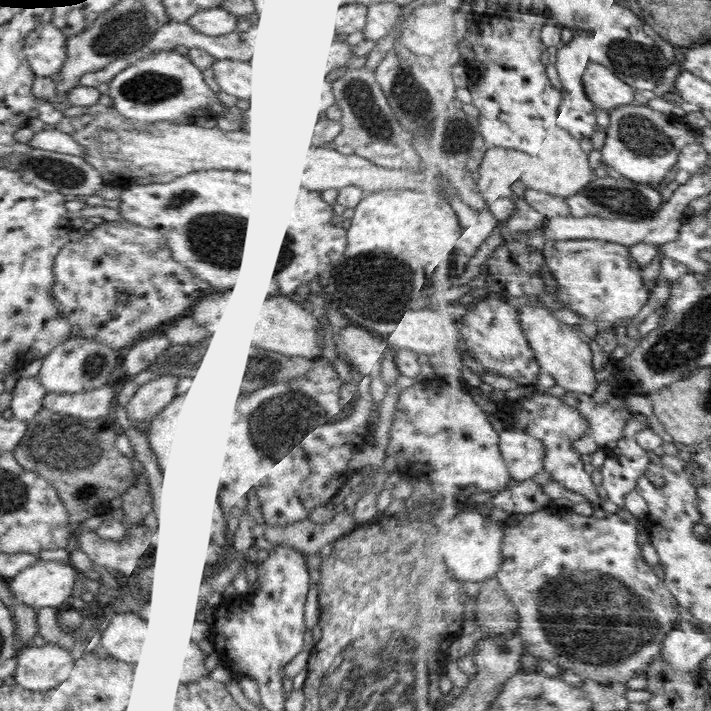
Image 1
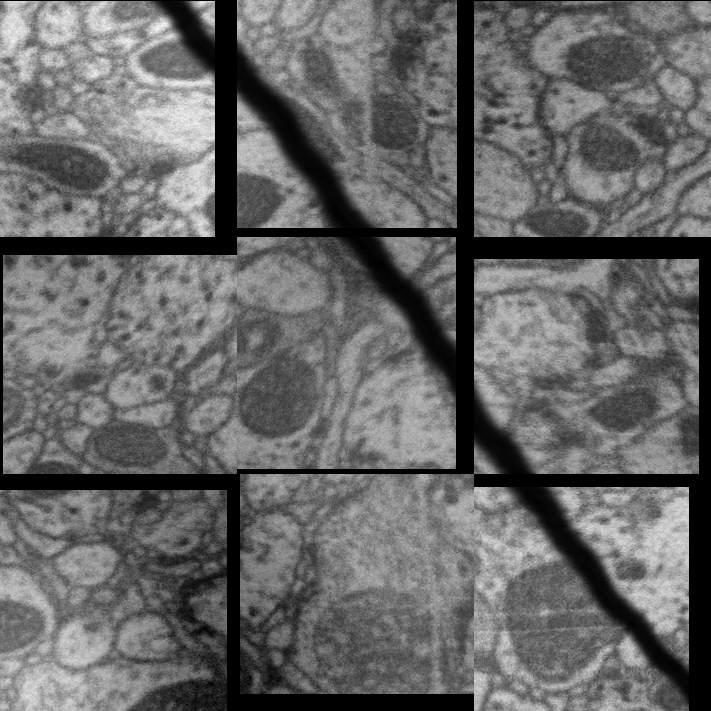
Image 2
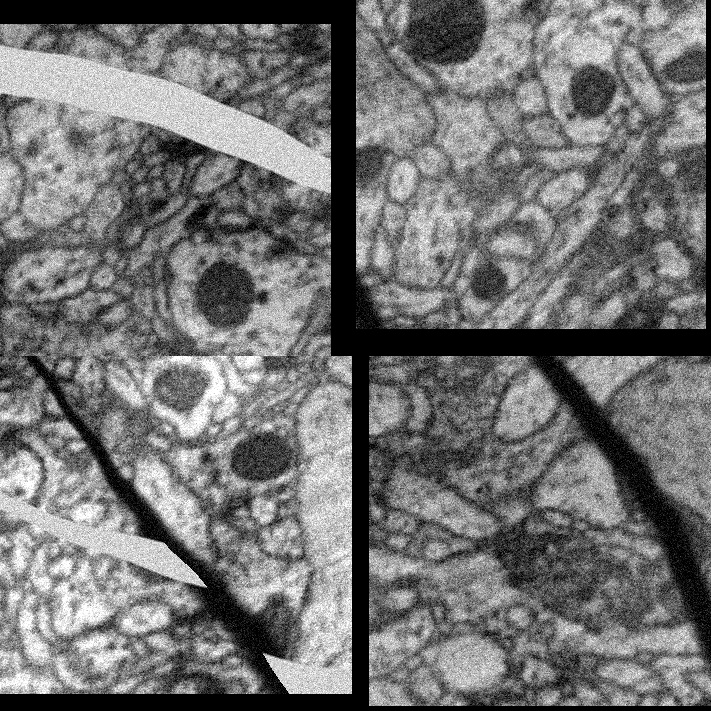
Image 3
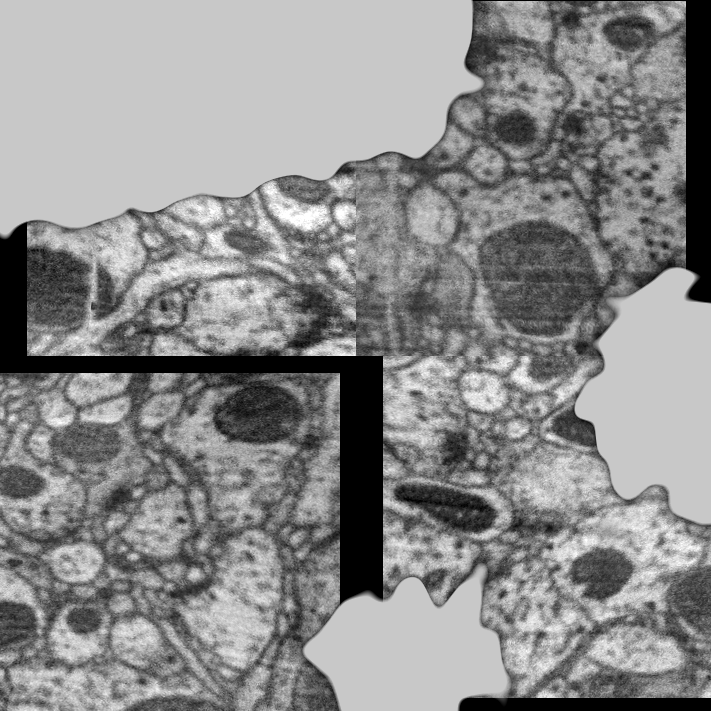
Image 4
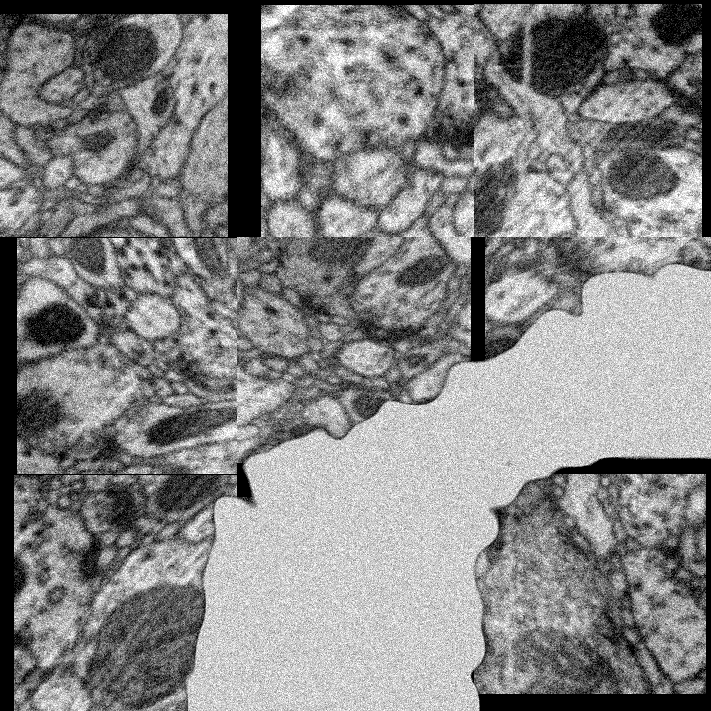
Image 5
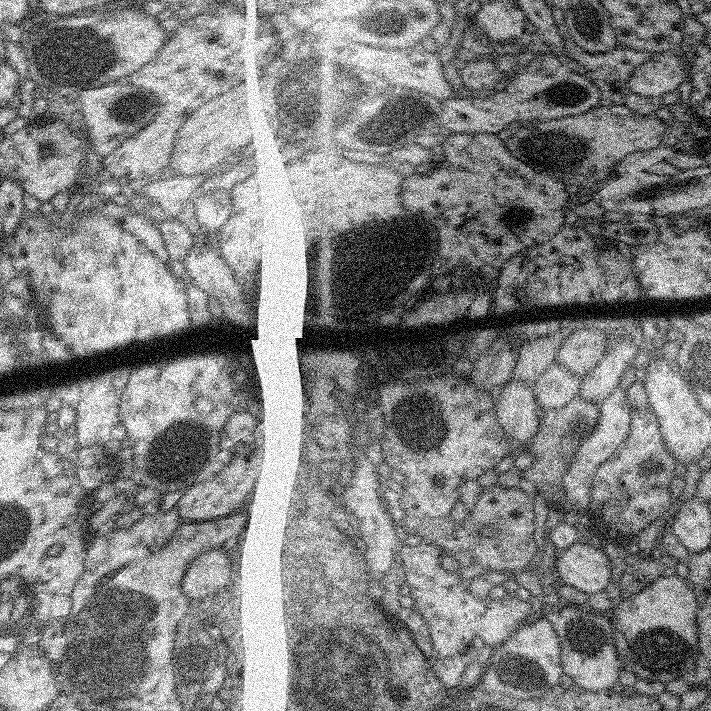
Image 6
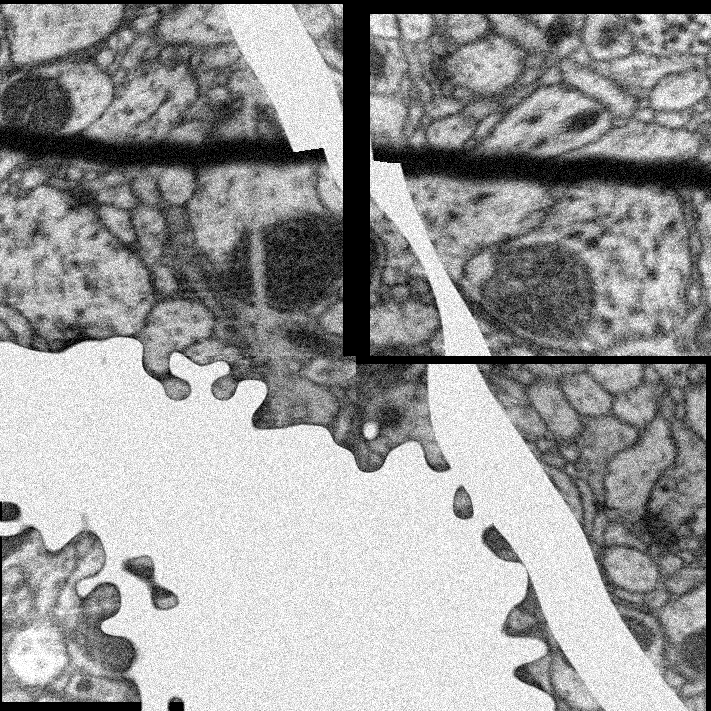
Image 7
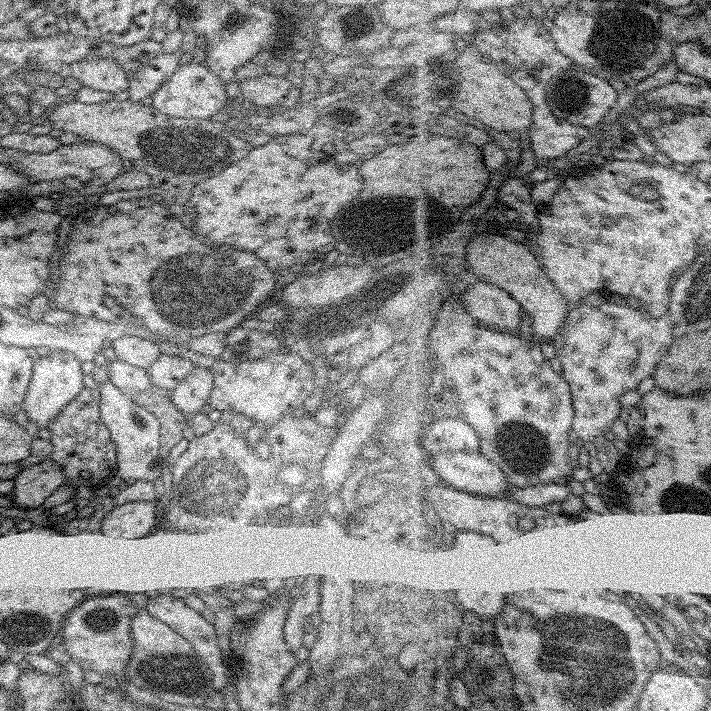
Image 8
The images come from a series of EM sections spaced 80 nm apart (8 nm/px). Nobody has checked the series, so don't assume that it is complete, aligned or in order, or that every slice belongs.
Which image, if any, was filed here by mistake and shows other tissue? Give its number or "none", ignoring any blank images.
3

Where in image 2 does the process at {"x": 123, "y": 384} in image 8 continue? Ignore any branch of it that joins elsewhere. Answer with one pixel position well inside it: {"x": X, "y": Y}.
{"x": 93, "y": 411}

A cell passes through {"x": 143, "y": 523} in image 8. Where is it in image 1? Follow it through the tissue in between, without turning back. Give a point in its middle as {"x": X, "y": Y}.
{"x": 47, "y": 585}

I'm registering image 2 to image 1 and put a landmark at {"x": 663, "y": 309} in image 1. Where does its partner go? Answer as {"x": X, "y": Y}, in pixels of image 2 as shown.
{"x": 610, "y": 364}

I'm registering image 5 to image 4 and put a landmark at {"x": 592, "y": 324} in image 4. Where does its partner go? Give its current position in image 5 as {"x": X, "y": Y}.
{"x": 97, "y": 709}

